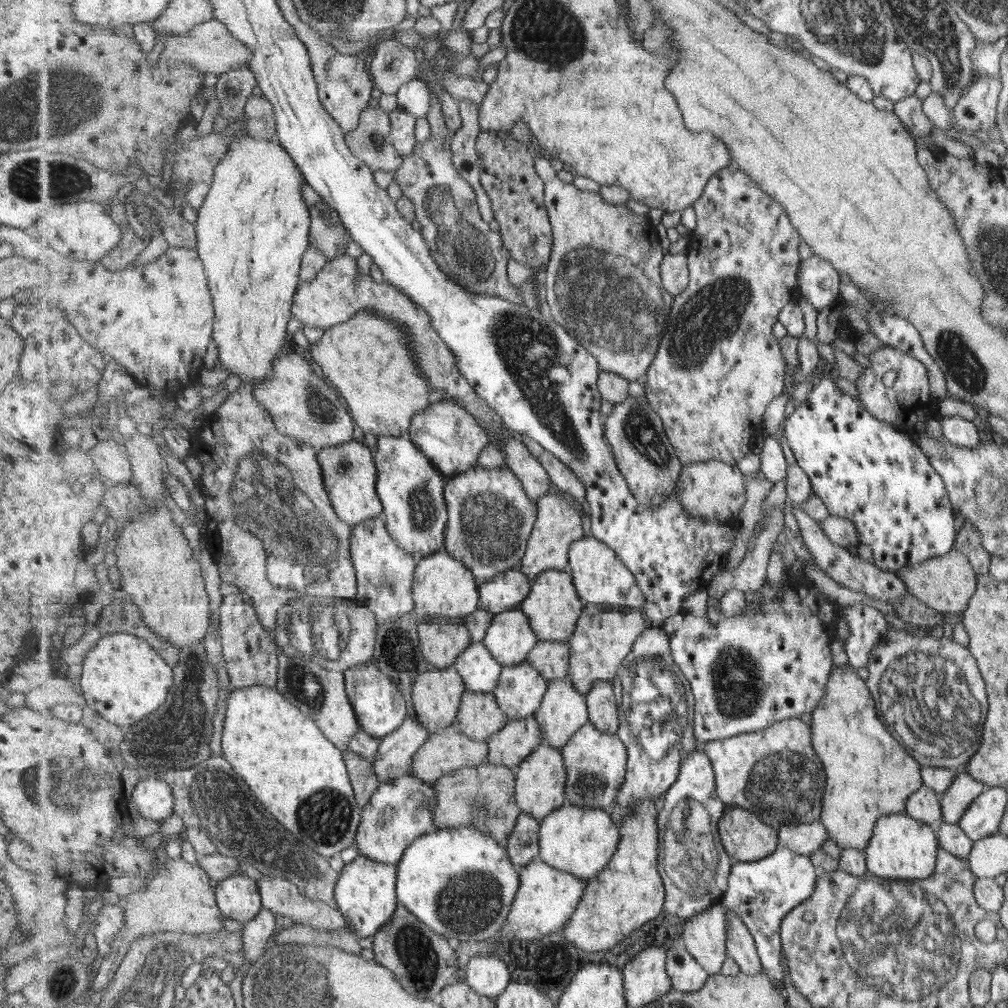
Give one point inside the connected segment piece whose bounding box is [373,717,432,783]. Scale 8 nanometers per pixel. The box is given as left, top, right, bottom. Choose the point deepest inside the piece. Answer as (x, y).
(397, 751)

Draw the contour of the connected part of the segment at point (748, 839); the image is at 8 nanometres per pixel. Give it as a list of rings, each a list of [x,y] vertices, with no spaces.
[[[727,809],[719,824],[720,839],[738,862],[761,860],[780,847],[780,834],[747,809]]]

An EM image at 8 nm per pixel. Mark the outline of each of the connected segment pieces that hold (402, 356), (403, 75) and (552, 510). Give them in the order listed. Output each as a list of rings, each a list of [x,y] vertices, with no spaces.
[[[363,309],[349,321],[325,330],[321,339],[311,344],[311,352],[307,354],[343,392],[356,424],[376,437],[408,436],[413,417],[435,399],[432,384],[421,373],[412,350],[410,332],[406,326],[377,315],[377,311]]]
[[[402,39],[383,40],[375,45],[372,53],[369,74],[382,94],[395,94],[404,84],[417,78],[417,56],[413,48],[405,44]]]
[[[547,493],[536,502],[538,504],[538,519],[535,528],[530,534],[526,554],[523,557],[523,566],[520,571],[527,573],[531,584],[534,585],[541,572],[555,569],[558,571],[569,570],[571,545],[585,534],[583,518],[579,514],[579,507],[570,499],[557,494]]]

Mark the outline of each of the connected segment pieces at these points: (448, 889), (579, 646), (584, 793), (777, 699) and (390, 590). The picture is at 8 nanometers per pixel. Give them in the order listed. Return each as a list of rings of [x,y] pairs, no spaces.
[[[437,828],[433,832],[429,832],[427,835],[421,836],[419,839],[411,844],[411,847],[405,852],[402,860],[397,864],[398,868],[398,898],[399,904],[411,909],[411,912],[415,913],[419,920],[422,920],[427,926],[430,926],[433,931],[446,936],[449,941],[456,941],[460,943],[462,941],[486,941],[495,936],[503,928],[503,924],[506,924],[508,916],[510,914],[511,906],[514,903],[515,897],[520,892],[522,886],[522,878],[520,872],[516,870],[513,861],[511,861],[510,852],[508,848],[503,846],[497,840],[494,840],[490,834],[482,832],[477,828]]]
[[[588,604],[580,616],[578,627],[567,643],[570,646],[569,678],[583,695],[588,696],[595,681],[610,680],[622,668],[622,664],[629,658],[635,641],[648,629],[649,620],[643,614],[642,608],[608,609],[599,604]]]
[[[591,722],[581,727],[561,748],[567,769],[566,802],[584,808],[611,809],[627,772],[627,748],[616,734],[603,732]]]
[[[789,570],[782,572],[782,583],[780,588],[771,588],[768,583],[767,586],[763,586],[759,593],[762,595],[765,605],[763,608],[757,606],[757,604],[750,604],[748,611],[741,616],[722,616],[719,618],[716,624],[711,624],[709,618],[697,617],[687,613],[677,614],[677,616],[671,616],[669,620],[665,620],[665,624],[661,626],[663,631],[669,633],[669,639],[671,639],[671,652],[675,656],[676,663],[683,669],[684,675],[687,676],[687,680],[691,682],[691,688],[693,694],[695,694],[695,712],[693,712],[693,719],[695,720],[695,736],[697,742],[701,745],[712,741],[721,739],[730,739],[732,736],[742,735],[743,733],[758,733],[759,731],[766,731],[775,725],[777,721],[783,721],[789,718],[800,717],[801,714],[809,712],[813,714],[813,711],[817,709],[817,703],[823,701],[823,695],[825,695],[825,687],[827,687],[827,681],[831,678],[833,668],[835,668],[835,656],[831,654],[831,641],[835,638],[839,638],[836,634],[836,624],[839,620],[839,606],[833,602],[830,602],[824,593],[819,592],[817,588],[812,584],[803,571],[803,574],[797,578],[795,574],[791,574]]]
[[[381,514],[356,525],[350,536],[350,543],[359,581],[355,598],[357,604],[371,608],[378,617],[379,624],[397,620],[405,614],[414,614],[413,584],[418,561],[391,536],[385,515]]]

